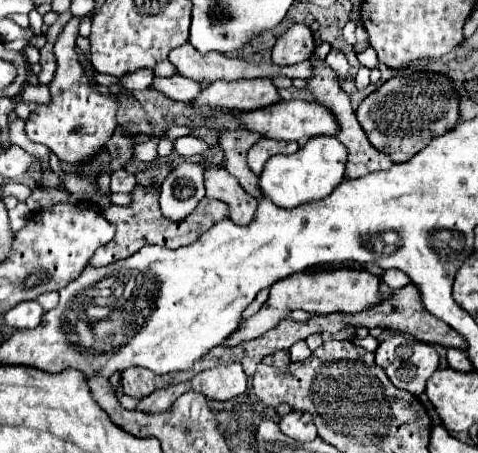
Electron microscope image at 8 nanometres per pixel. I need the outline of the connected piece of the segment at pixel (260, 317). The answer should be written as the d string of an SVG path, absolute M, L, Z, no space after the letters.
M336 269L336 271L321 271L315 273L300 272L286 279L280 279L270 287L270 297L268 301L260 307L256 315L250 319L242 319L238 331L226 339L224 347L234 347L242 341L256 339L264 335L266 331L274 329L282 319L286 319L294 309L304 309L314 315L328 315L328 313L360 313L364 309L370 309L378 303L382 303L388 295L382 295L380 289L380 279L368 271L356 271L356 269Z

